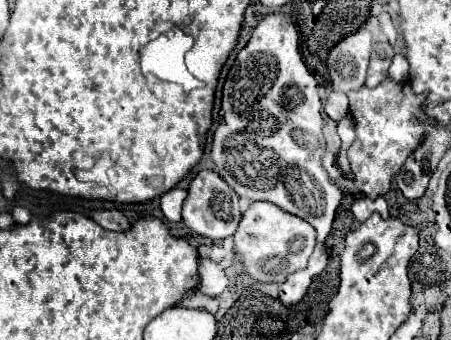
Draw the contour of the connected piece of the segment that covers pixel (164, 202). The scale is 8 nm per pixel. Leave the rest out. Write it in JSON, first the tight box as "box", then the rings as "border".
{"box":[160,188,186,222],"border":[[[172,188],[170,192],[162,194],[160,206],[162,206],[164,216],[166,216],[168,220],[172,220],[172,222],[182,220],[182,214],[180,214],[180,212],[182,212],[184,200],[186,200],[186,190],[182,190],[182,188]]]}

